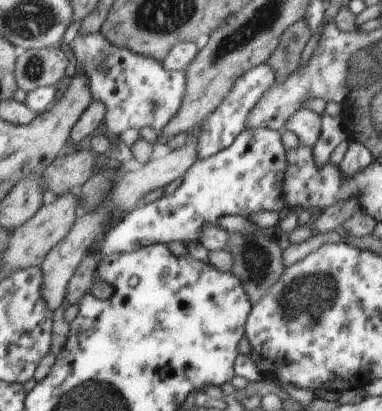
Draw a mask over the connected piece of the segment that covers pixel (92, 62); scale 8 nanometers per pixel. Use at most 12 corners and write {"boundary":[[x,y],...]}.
{"boundary":[[100,32],[67,46],[105,124],[161,133],[186,71],[113,46]]}

